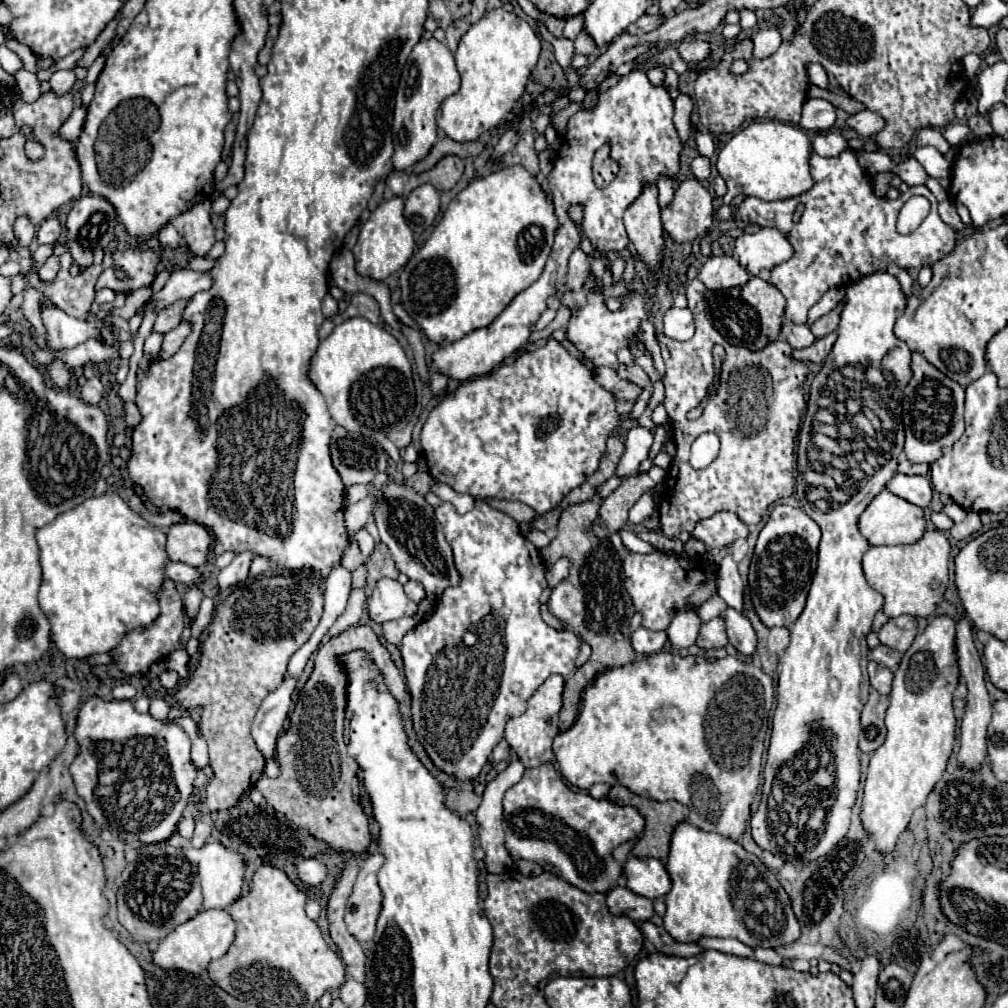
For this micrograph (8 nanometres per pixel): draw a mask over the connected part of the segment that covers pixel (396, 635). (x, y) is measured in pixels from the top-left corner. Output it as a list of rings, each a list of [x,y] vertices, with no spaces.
[[[408,616],[408,618],[400,618],[400,620],[388,621],[382,624],[383,636],[386,636],[388,642],[400,646],[402,636],[404,636],[408,630],[412,630],[416,624],[418,624],[418,620],[412,618],[412,616]]]

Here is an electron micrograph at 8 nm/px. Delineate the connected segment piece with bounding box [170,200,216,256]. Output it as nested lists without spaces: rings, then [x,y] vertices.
[[[204,200],[170,222],[184,238],[188,248],[198,256],[204,256],[216,242],[214,226],[210,222],[210,208],[212,208],[210,200]]]

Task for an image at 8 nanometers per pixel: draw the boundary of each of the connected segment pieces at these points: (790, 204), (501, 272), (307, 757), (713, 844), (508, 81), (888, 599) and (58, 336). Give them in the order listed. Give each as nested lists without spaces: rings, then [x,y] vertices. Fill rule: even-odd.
[[[844,150],[832,158],[812,152],[810,174],[814,178],[814,186],[796,198],[762,202],[750,196],[740,204],[720,204],[716,210],[720,222],[734,218],[758,226],[770,226],[780,230],[792,244],[794,256],[770,270],[770,284],[774,284],[788,302],[784,308],[786,320],[806,324],[808,310],[834,286],[844,288],[864,276],[884,272],[888,264],[898,264],[904,270],[932,266],[954,248],[954,228],[942,222],[936,210],[938,200],[926,186],[912,186],[896,200],[880,198],[874,194],[872,176],[858,164],[854,150]],[[916,194],[926,196],[932,208],[916,232],[902,236],[896,232],[896,218],[902,204]],[[800,206],[802,214],[796,222],[794,212]]]
[[[502,168],[486,178],[472,180],[452,198],[426,244],[406,262],[400,274],[404,310],[426,338],[436,344],[456,342],[472,330],[488,326],[516,294],[538,280],[554,244],[554,232],[558,226],[552,204],[546,200],[540,184],[526,168]]]
[[[350,626],[342,634],[330,638],[326,644],[320,644],[314,660],[314,670],[300,690],[294,712],[290,714],[290,728],[278,738],[276,744],[276,760],[280,764],[280,776],[268,778],[262,776],[254,786],[262,792],[266,802],[280,814],[284,814],[294,826],[306,828],[314,838],[324,840],[330,848],[340,854],[352,854],[350,860],[342,862],[342,874],[334,882],[334,888],[326,906],[326,920],[330,924],[330,936],[338,946],[342,962],[346,964],[348,976],[358,982],[364,982],[364,950],[358,940],[344,926],[344,906],[352,892],[356,874],[360,870],[360,852],[370,844],[368,818],[362,812],[360,804],[352,800],[350,782],[358,772],[358,764],[346,754],[346,742],[342,736],[344,730],[344,706],[346,706],[346,686],[348,678],[344,674],[342,664],[338,662],[338,654],[348,650],[364,648],[370,654],[370,660],[382,670],[384,682],[394,698],[402,704],[406,694],[404,678],[396,668],[388,648],[380,642],[380,636],[370,626]]]
[[[680,822],[670,838],[666,870],[672,880],[666,898],[664,928],[678,942],[696,942],[700,936],[736,938],[746,946],[776,948],[800,936],[792,904],[776,876],[746,852],[738,842]]]
[[[510,4],[488,12],[460,38],[454,58],[462,84],[456,94],[440,104],[438,126],[442,132],[454,142],[470,142],[496,128],[522,96],[538,56],[540,38],[526,20],[512,14]]]
[[[926,530],[922,540],[898,546],[872,546],[864,554],[864,574],[868,584],[884,596],[884,614],[896,618],[900,614],[928,616],[948,586],[950,544],[940,530]]]
[[[48,306],[42,310],[42,322],[46,328],[46,350],[66,350],[74,348],[88,338],[96,338],[100,328],[94,322],[84,322],[68,316],[56,306]]]

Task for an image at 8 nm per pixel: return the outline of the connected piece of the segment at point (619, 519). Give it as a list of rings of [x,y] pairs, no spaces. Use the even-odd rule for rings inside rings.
[[[653,465],[647,473],[634,474],[623,479],[622,484],[608,498],[602,500],[600,516],[594,524],[604,526],[608,532],[618,532],[626,524],[632,504],[642,496],[642,492],[650,492],[652,486],[663,481],[665,475],[665,470]]]

